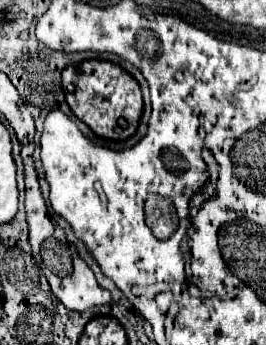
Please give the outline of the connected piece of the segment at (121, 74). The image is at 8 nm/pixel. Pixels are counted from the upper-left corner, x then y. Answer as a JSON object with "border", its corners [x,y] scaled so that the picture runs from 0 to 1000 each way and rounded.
{"border":[[[316,174],[233,209],[233,249],[241,238],[278,243],[271,267],[248,261],[248,296],[271,330],[301,342],[361,394],[474,406],[511,383],[534,336],[534,267],[519,238],[466,197],[406,174]]]}

